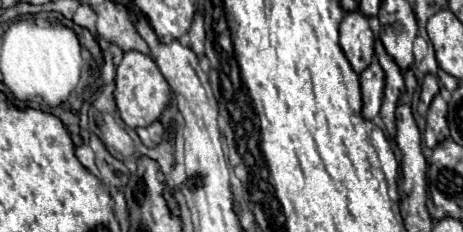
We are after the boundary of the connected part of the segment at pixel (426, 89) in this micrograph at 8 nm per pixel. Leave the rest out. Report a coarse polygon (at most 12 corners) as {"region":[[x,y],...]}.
{"region":[[426,74],[418,114],[426,116],[432,98],[440,92],[440,80]]}

